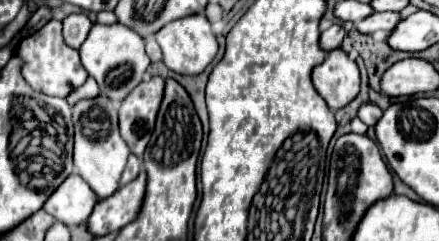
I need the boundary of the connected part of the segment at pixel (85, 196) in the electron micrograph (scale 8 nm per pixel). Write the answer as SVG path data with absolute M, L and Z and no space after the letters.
M70 173L64 183L46 199L44 211L66 225L84 225L98 201L96 193L78 173Z

